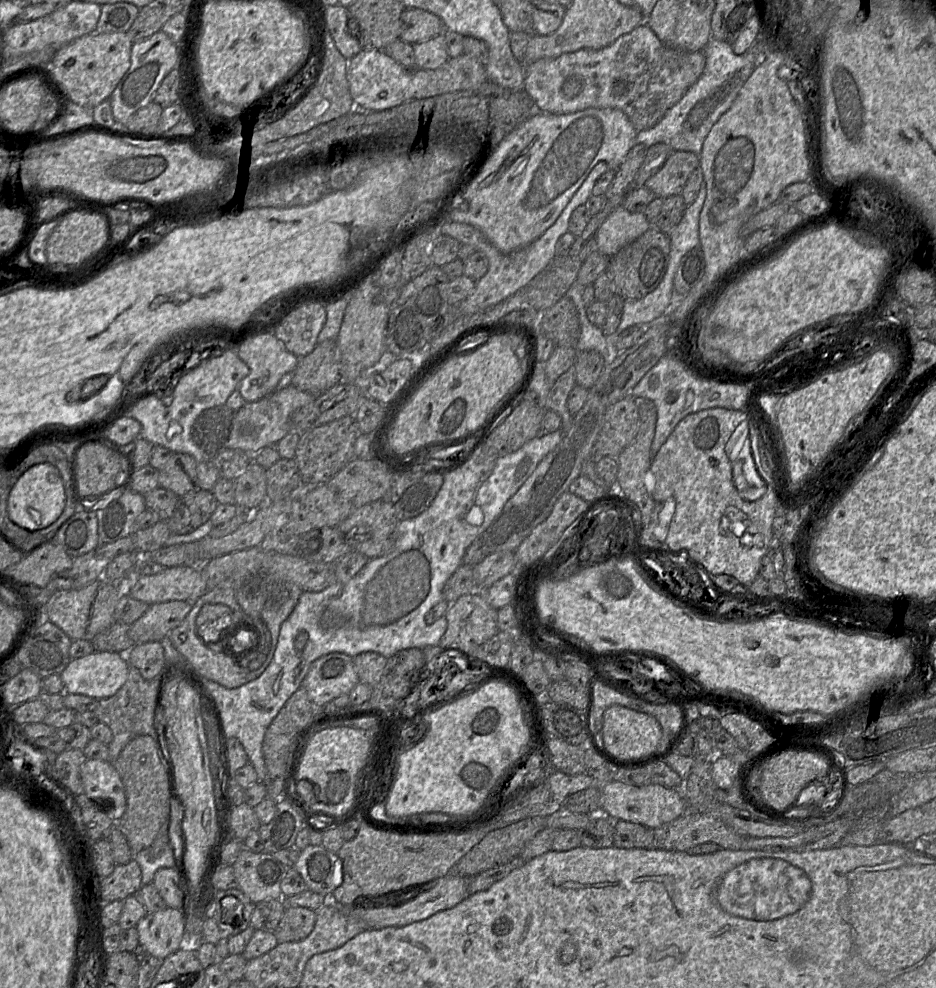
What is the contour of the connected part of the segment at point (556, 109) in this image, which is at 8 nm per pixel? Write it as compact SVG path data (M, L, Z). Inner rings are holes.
M643 23L603 49L581 49L574 53L562 54L557 58L544 58L525 65L523 91L532 99L536 110L540 112L562 115L589 108L618 109L627 115L637 131L643 131L656 125L666 111L682 98L702 74L704 67L703 51L686 52L669 47L659 40L646 23ZM568 76L582 79L583 89L574 98L567 98L562 92L562 84Z

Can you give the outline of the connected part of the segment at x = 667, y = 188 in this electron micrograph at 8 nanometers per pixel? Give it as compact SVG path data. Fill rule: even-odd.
M672 151L658 172L644 187L663 199L681 194L690 174L699 167L699 155L690 151Z

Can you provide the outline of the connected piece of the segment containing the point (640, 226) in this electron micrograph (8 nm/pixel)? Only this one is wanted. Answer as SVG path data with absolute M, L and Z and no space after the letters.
M618 205L596 233L596 250L606 257L614 256L651 226L644 213L632 213Z

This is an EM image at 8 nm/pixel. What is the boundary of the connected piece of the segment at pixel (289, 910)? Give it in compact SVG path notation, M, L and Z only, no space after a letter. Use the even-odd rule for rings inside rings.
M286 906L273 932L278 943L300 941L312 932L315 922L316 911L300 906Z

